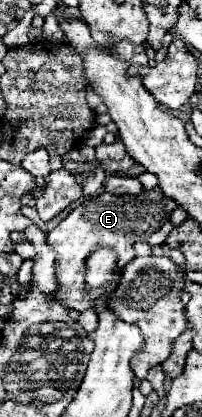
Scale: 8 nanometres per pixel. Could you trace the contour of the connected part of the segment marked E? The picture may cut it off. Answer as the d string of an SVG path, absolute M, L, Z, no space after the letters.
M151 189L139 195L121 195L121 197L111 193L101 193L77 205L47 235L47 241L57 251L55 271L59 289L53 293L53 301L65 305L67 309L77 309L77 311L87 309L89 301L83 295L83 285L85 285L85 259L89 257L89 253L103 245L113 245L115 251L119 253L121 265L125 267L135 257L133 243L147 239L155 229L159 229L169 219L175 207L177 203L167 195L163 195L161 189Z

